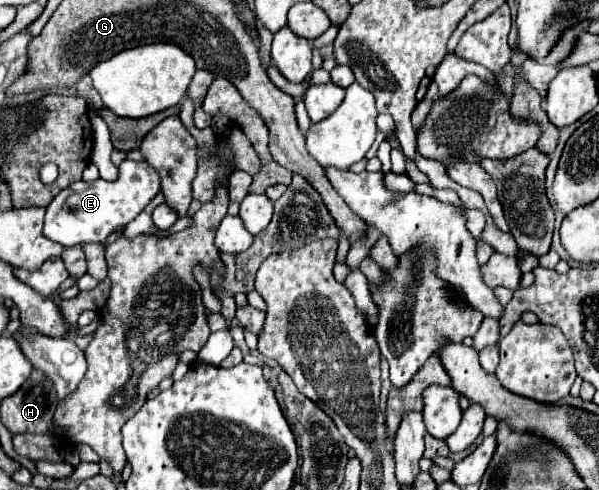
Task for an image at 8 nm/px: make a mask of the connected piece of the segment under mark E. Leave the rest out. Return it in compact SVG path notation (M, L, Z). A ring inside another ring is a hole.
M124 159L118 165L118 179L106 181L74 181L68 189L62 189L46 209L44 235L64 247L78 243L102 243L116 227L130 223L156 195L160 193L160 177L148 163Z

